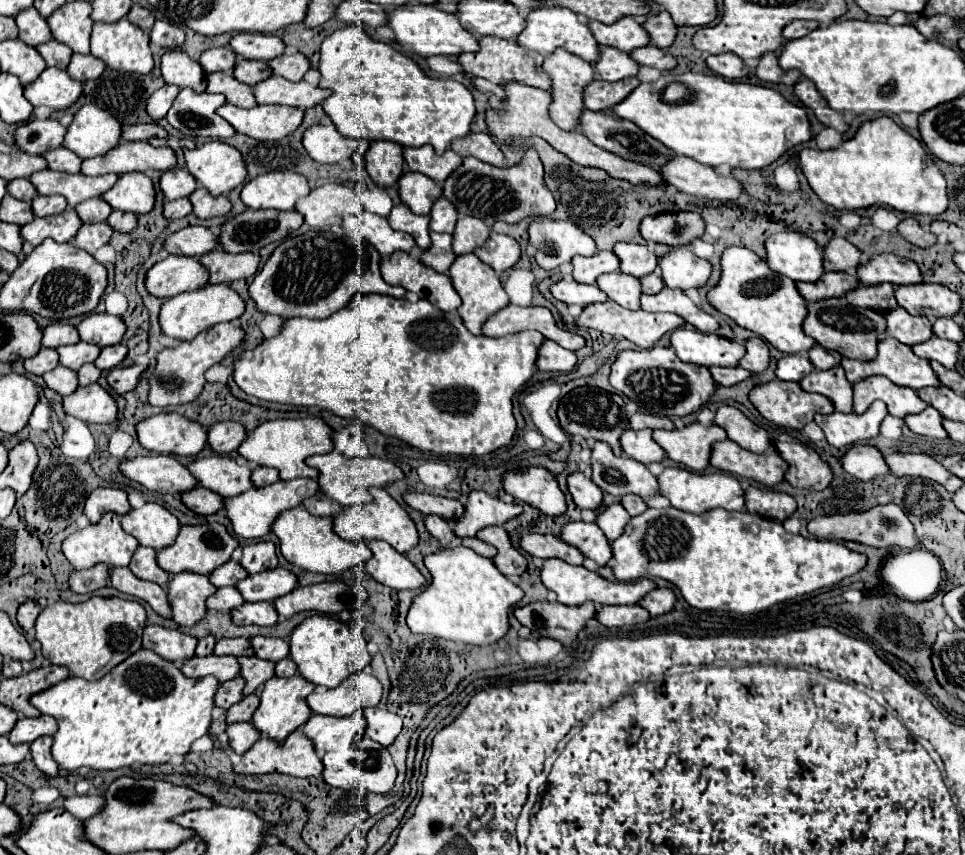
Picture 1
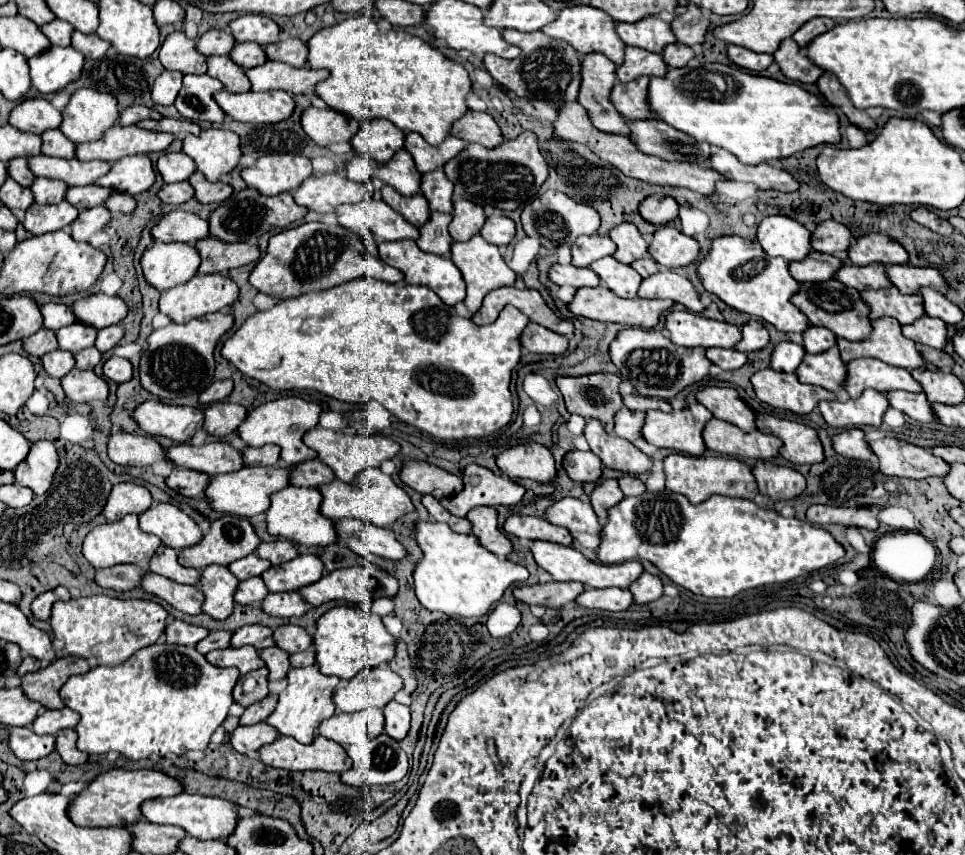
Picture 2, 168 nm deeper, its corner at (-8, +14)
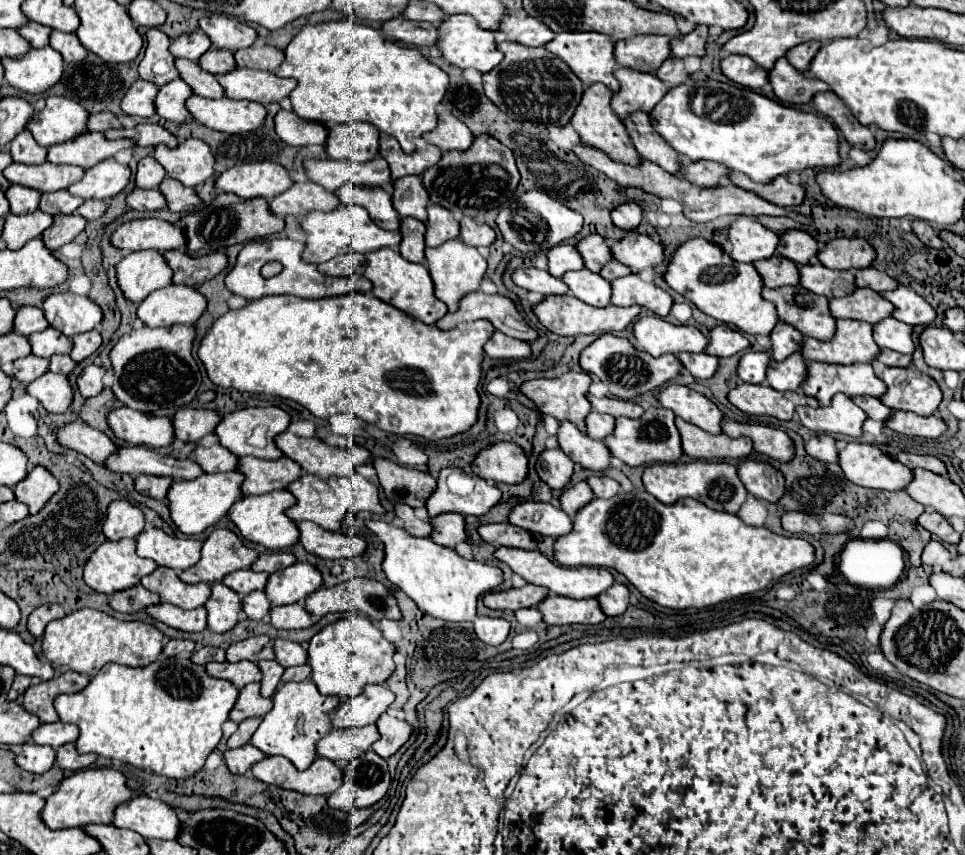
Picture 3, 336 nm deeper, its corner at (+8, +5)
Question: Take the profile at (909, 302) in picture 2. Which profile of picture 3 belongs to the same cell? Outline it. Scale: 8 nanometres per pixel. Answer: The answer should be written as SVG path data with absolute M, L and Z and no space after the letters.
M856 289L848 297L830 299L830 313L836 319L858 319L874 325L892 315L892 305L872 289Z

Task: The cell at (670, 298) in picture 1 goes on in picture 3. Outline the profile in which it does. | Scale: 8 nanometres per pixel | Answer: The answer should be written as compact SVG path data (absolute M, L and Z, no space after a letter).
M626 275L620 279L614 279L612 283L612 305L616 307L628 307L628 305L640 305L650 309L658 317L666 317L672 307L672 297L656 287L654 283L642 281L638 275Z

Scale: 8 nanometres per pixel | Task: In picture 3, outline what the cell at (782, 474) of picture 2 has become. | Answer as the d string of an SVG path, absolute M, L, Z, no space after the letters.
M742 459L738 463L738 475L744 481L748 493L758 499L776 503L784 495L784 477L770 463Z

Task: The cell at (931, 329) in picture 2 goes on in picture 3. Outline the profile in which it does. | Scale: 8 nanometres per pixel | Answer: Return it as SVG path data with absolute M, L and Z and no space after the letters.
M886 317L874 325L874 341L882 349L892 349L892 351L906 353L906 355L912 355L914 351L912 327L892 317Z

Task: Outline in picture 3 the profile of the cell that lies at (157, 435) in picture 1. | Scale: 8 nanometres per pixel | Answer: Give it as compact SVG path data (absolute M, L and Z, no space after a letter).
M128 407L110 411L108 427L122 441L132 445L146 445L152 449L168 447L174 439L172 421L168 417L154 417Z

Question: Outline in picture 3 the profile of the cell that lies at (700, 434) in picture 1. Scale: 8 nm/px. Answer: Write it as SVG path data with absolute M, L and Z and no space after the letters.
M650 407L648 411L644 411L640 419L628 419L628 417L616 419L616 427L612 435L604 439L604 445L608 447L612 457L618 457L630 467L652 465L652 463L674 463L682 455L680 433L676 431L674 415L664 407Z

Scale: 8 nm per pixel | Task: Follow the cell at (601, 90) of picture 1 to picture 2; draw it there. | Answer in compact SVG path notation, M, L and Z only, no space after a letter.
M640 76L634 82L616 82L610 100L624 118L650 118L652 112L646 102L646 92L648 76Z

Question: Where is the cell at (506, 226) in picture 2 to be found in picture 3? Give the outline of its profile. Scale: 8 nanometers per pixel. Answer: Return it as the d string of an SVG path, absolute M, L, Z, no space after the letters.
M462 217L462 221L460 221L460 239L466 245L472 245L472 247L490 247L496 239L496 233L486 223L480 223L472 217Z

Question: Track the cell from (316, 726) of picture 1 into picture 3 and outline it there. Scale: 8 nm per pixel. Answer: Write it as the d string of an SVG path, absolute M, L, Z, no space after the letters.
M368 725L360 729L334 729L318 743L318 755L334 761L344 769L350 761L364 755L380 739L378 727Z

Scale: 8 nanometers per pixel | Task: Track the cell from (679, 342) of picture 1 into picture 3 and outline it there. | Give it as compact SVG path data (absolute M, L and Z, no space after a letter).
M642 317L634 325L634 347L652 357L662 353L702 353L708 339L692 325L672 325L660 317Z

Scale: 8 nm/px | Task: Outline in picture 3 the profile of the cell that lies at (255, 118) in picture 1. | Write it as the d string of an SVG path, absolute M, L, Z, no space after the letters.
M192 95L186 99L186 109L190 115L208 129L224 133L240 133L260 127L266 115L266 107L254 101L232 101L222 99L204 99Z

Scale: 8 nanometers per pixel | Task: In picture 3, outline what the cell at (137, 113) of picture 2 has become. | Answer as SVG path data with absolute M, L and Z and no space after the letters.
M92 113L86 123L88 131L106 131L112 127L120 127L118 119L112 113Z

